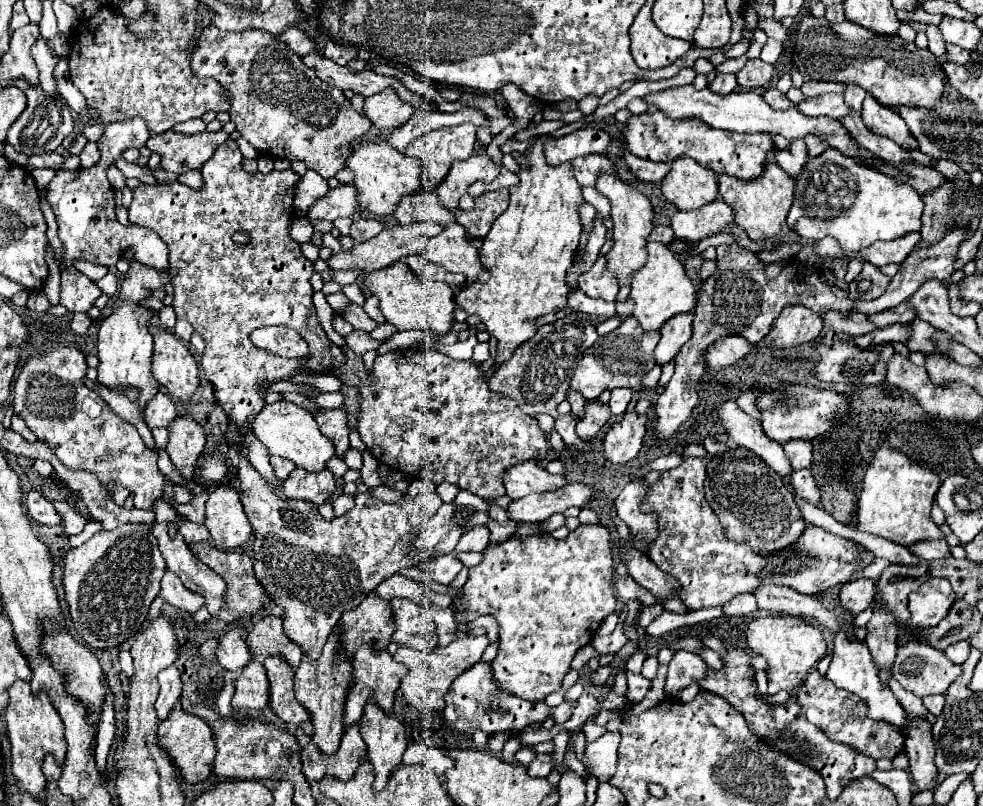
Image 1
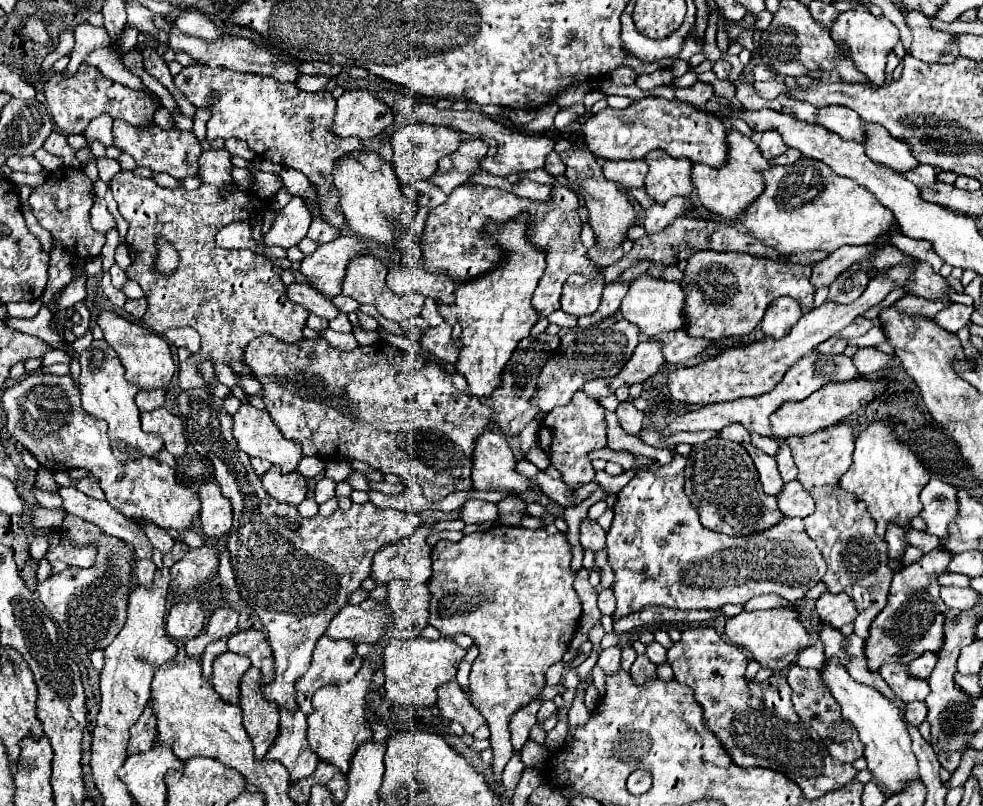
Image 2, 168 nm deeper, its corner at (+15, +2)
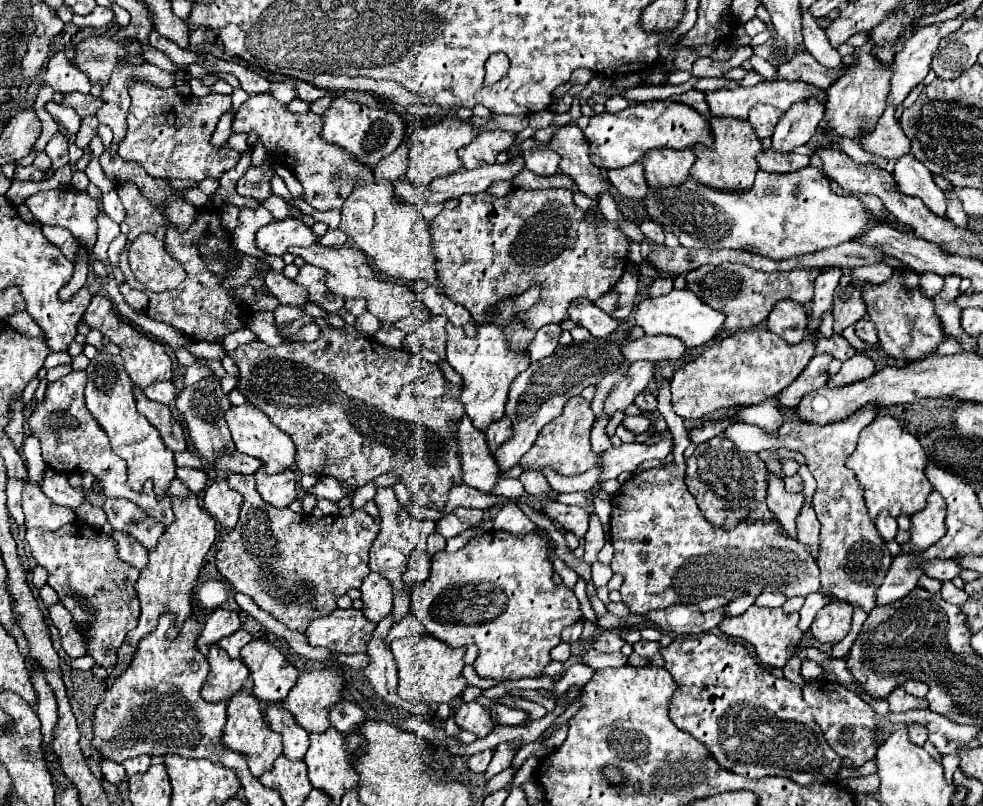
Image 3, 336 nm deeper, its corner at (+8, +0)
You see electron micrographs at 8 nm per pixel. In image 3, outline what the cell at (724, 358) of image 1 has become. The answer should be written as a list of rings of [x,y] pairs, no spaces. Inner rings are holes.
[[[644,336],[640,340],[632,340],[622,348],[622,354],[628,362],[636,360],[650,360],[650,362],[664,362],[664,360],[680,360],[686,350],[680,338],[672,336]]]

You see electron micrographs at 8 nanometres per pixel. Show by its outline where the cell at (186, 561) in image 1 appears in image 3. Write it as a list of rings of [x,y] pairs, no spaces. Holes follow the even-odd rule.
[[[54,470],[46,472],[46,478],[42,482],[42,492],[52,498],[52,502],[60,506],[68,506],[70,510],[76,510],[84,502],[84,494],[80,488],[72,488],[68,484],[66,474],[58,474]]]

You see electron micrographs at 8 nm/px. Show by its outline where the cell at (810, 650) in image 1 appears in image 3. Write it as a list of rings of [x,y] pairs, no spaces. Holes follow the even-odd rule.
[[[750,606],[744,614],[736,616],[736,618],[724,618],[720,622],[720,632],[730,636],[730,638],[742,638],[746,642],[750,642],[756,648],[756,654],[760,658],[762,664],[772,666],[772,668],[782,668],[792,654],[798,652],[798,644],[802,642],[804,632],[798,628],[798,620],[800,614],[784,614],[780,608],[758,608],[758,606]]]

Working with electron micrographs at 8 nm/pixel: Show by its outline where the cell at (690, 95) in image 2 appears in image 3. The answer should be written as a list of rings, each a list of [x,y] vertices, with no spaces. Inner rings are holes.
[[[688,90],[684,94],[678,94],[678,96],[672,96],[674,102],[682,102],[682,104],[688,104],[692,106],[696,112],[700,112],[704,118],[710,118],[710,108],[708,108],[708,102],[706,102],[706,94],[700,92],[700,90]]]

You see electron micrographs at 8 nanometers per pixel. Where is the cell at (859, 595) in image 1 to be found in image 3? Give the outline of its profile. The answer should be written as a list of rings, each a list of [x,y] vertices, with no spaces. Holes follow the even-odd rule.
[[[832,600],[826,604],[814,618],[812,622],[812,634],[816,636],[818,642],[840,642],[852,628],[852,604],[850,602],[840,602]]]

